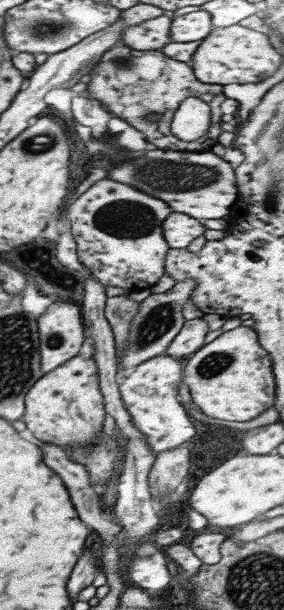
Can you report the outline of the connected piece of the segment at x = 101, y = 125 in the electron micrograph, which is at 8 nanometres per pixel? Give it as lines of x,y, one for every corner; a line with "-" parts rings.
73,96
70,101
70,120
91,129
90,137
99,139
108,135
107,121
112,115
103,110
101,103
95,99

